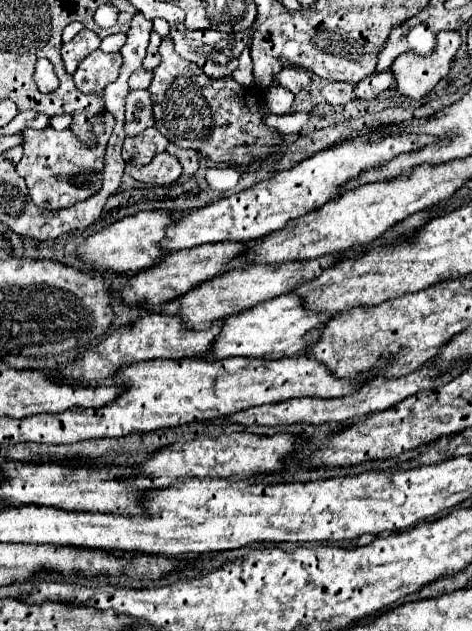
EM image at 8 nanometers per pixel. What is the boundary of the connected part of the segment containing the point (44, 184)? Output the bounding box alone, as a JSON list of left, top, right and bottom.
[17,111,115,211]

